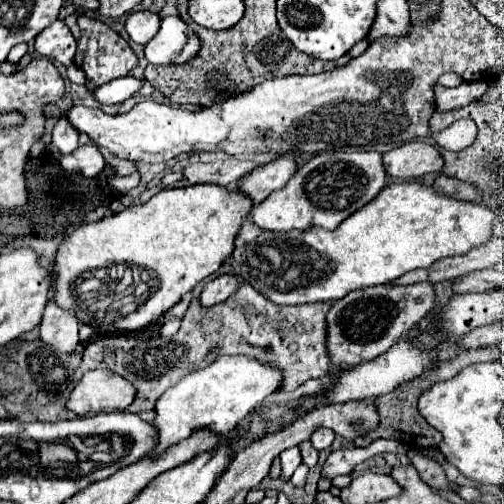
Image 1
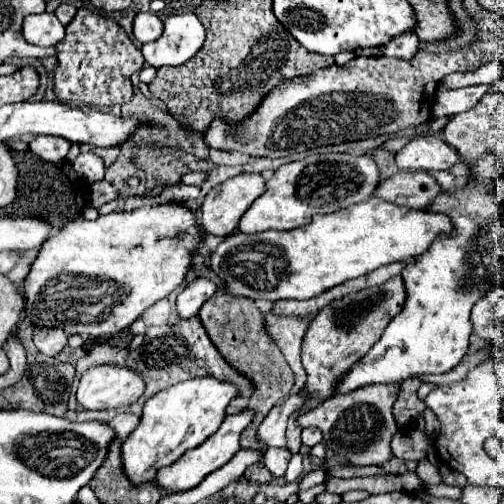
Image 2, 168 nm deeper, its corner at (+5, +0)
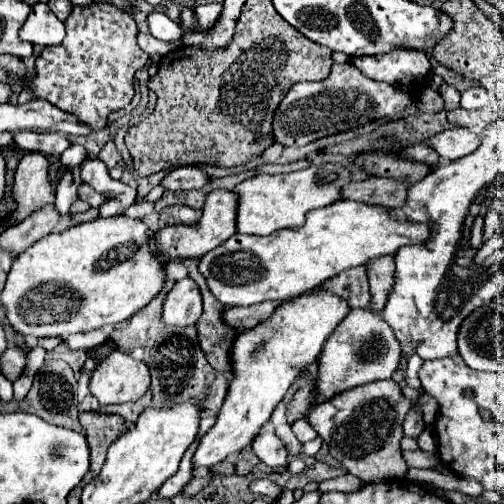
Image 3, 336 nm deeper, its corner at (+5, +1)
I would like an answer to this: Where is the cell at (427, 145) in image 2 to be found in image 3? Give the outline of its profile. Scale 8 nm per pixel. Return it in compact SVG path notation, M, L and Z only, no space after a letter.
M456 126L450 130L444 130L428 140L428 144L446 160L458 160L462 156L472 154L480 144L482 136L474 134L470 128Z

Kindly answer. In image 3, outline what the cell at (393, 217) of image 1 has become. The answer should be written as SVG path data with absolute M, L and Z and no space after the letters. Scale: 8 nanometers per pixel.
M336 200L324 208L310 210L300 228L284 228L270 236L234 234L200 258L198 272L206 278L214 298L224 306L250 306L264 300L300 296L342 270L362 266L384 254L396 254L406 244L426 242L428 234L428 226L392 220L382 206L374 208L352 200Z

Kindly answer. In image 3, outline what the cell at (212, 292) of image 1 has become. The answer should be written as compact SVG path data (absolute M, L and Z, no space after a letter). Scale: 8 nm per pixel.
M192 278L178 280L162 304L162 322L166 326L194 326L202 316L202 296Z

